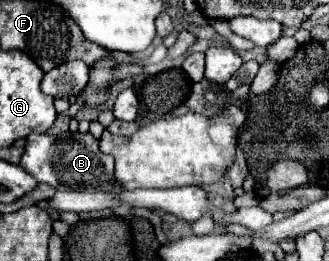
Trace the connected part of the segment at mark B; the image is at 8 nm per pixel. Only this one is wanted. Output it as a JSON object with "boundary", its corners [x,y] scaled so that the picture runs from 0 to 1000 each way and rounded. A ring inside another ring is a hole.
{"boundary":[[[91,510],[79,533],[79,579],[55,632],[79,663],[109,678],[109,693],[146,701],[170,732],[213,732],[249,716],[334,732],[347,709],[347,602],[316,594],[298,571],[298,540],[274,510]]]}

